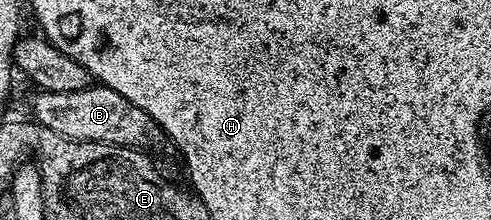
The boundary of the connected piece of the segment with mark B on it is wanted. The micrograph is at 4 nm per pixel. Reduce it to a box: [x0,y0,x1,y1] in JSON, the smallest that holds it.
[31,85,173,152]

